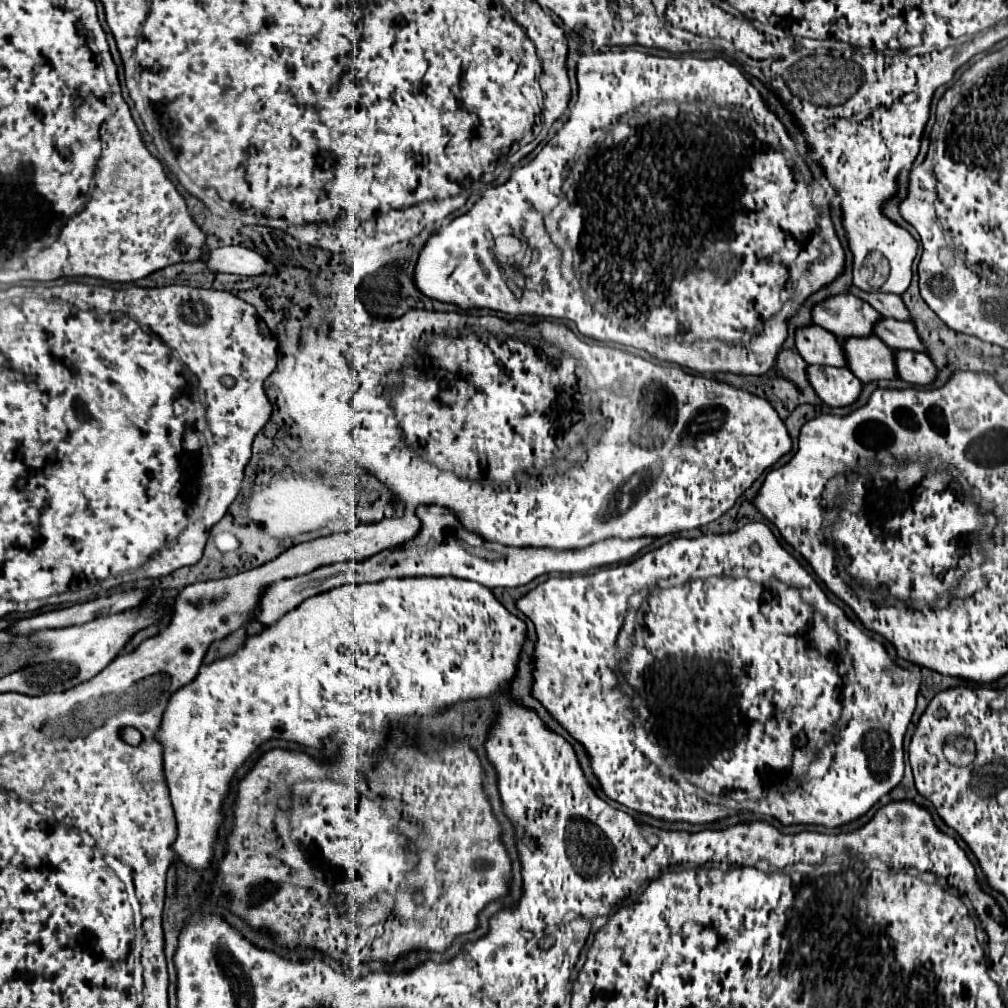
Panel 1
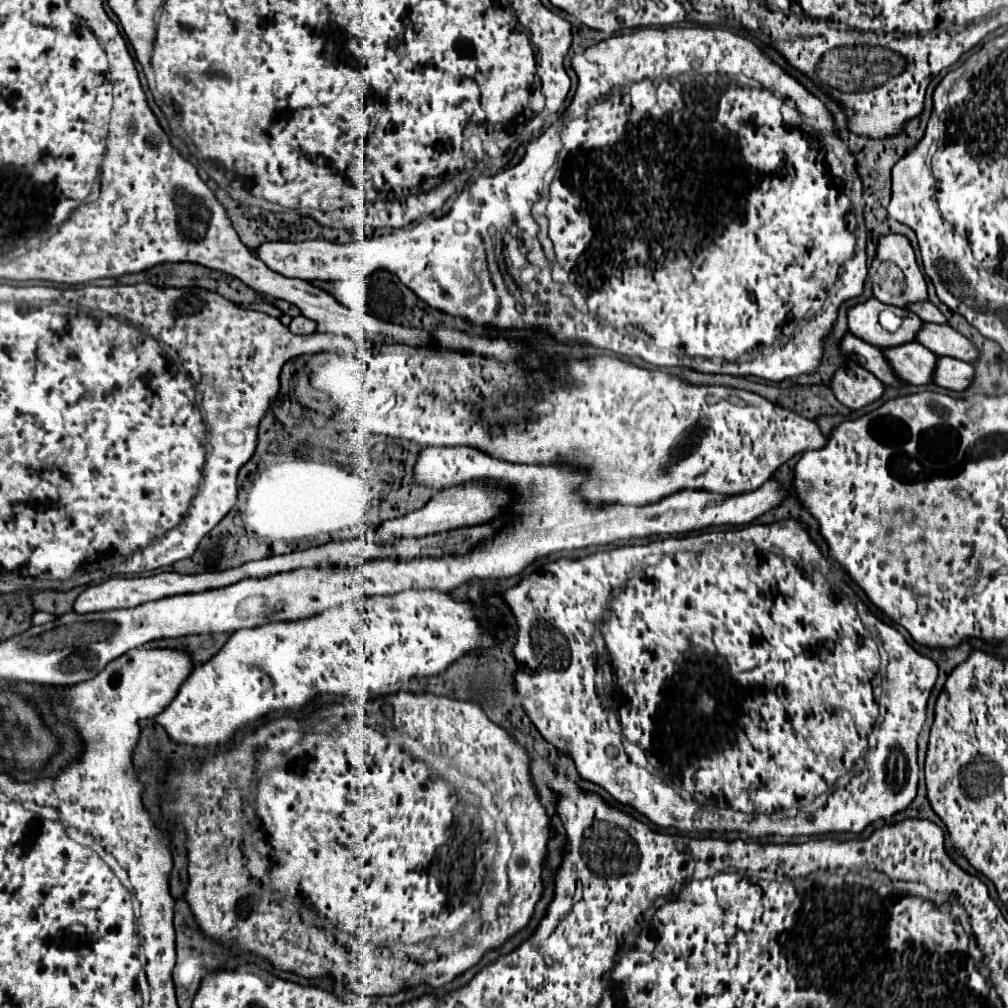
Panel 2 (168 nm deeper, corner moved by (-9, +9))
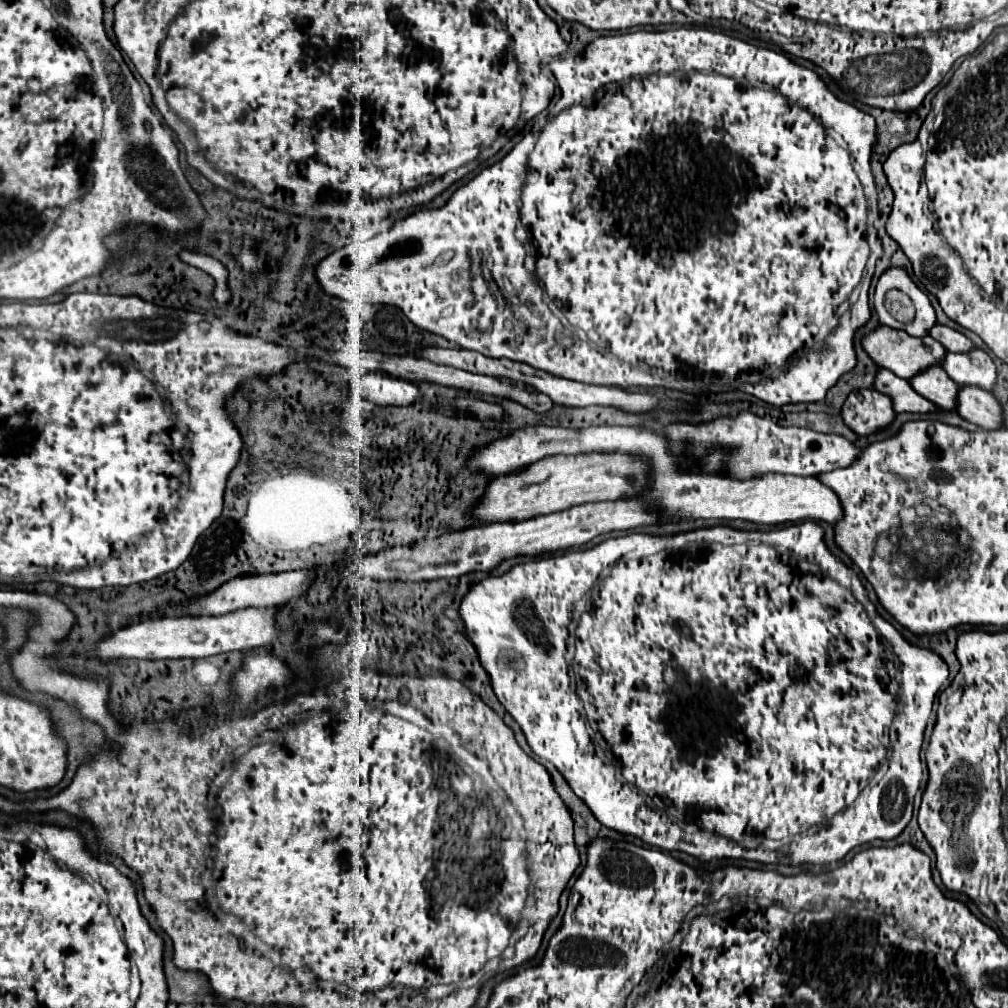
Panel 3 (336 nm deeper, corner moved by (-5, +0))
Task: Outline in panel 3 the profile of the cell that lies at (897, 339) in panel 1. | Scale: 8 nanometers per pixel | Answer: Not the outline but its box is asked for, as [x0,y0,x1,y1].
[943,350,997,392]

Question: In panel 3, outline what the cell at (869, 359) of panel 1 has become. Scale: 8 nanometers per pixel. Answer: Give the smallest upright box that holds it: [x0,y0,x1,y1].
[909,368,959,412]

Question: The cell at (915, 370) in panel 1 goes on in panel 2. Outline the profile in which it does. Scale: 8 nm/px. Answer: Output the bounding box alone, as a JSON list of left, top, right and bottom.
[933,357,973,391]

